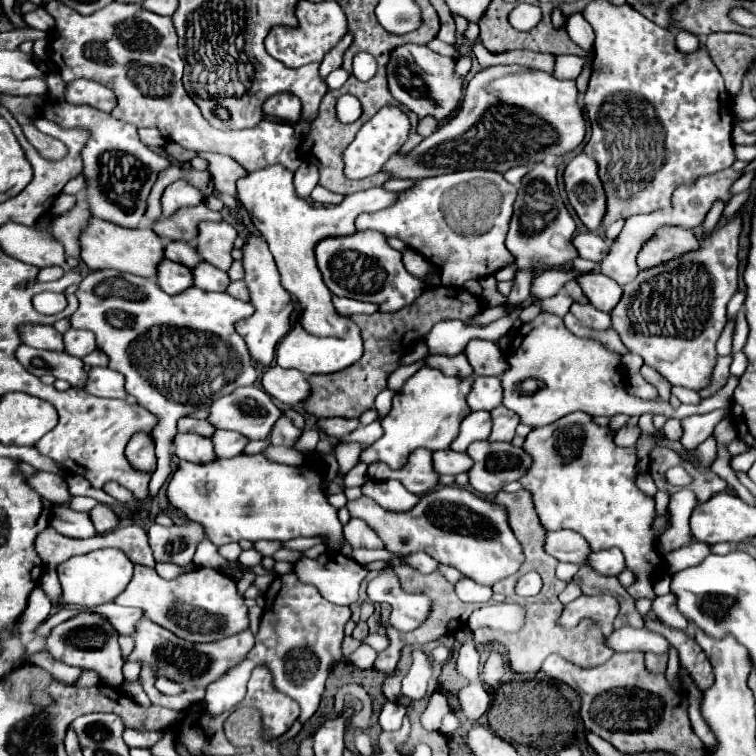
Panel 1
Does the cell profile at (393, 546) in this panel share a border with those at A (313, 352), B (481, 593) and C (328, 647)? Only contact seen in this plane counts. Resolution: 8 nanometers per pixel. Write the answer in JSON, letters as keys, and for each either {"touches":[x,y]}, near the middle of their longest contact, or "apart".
{"A":"apart","B":{"touches":[477,582]},"C":"apart"}

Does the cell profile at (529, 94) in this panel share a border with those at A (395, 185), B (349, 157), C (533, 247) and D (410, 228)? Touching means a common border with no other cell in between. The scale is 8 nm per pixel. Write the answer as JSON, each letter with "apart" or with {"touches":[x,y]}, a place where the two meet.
{"A":{"touches":[402,178]},"B":{"touches":[387,160]},"C":{"touches":[538,162]},"D":{"touches":[461,170]}}

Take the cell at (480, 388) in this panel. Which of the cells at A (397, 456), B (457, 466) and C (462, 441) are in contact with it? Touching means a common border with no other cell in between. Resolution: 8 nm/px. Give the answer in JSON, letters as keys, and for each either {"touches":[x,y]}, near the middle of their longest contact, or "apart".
{"A":{"touches":[469,393]},"B":"apart","C":{"touches":[481,409]}}

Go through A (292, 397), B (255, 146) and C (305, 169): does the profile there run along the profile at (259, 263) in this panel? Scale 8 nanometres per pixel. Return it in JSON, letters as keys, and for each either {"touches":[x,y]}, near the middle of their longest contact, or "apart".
{"A":{"touches":[259,362]},"B":"apart","C":"apart"}

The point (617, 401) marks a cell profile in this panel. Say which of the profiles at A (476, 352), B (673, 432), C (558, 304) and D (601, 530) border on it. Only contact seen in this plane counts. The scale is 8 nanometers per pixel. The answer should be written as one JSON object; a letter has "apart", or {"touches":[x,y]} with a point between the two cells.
{"A":{"touches":[507,364]},"B":{"touches":[674,417]},"C":{"touches":[552,314]},"D":{"touches":[564,416]}}

